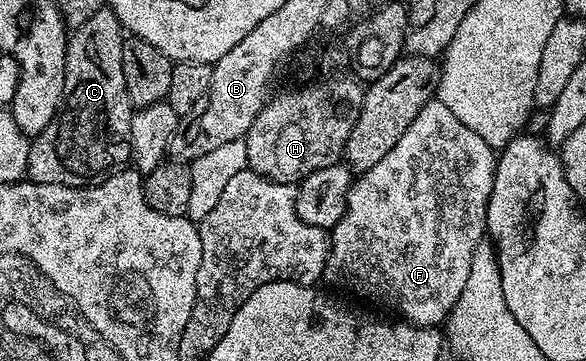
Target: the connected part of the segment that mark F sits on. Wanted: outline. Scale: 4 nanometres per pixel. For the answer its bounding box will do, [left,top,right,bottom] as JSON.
[324,98,495,328]

